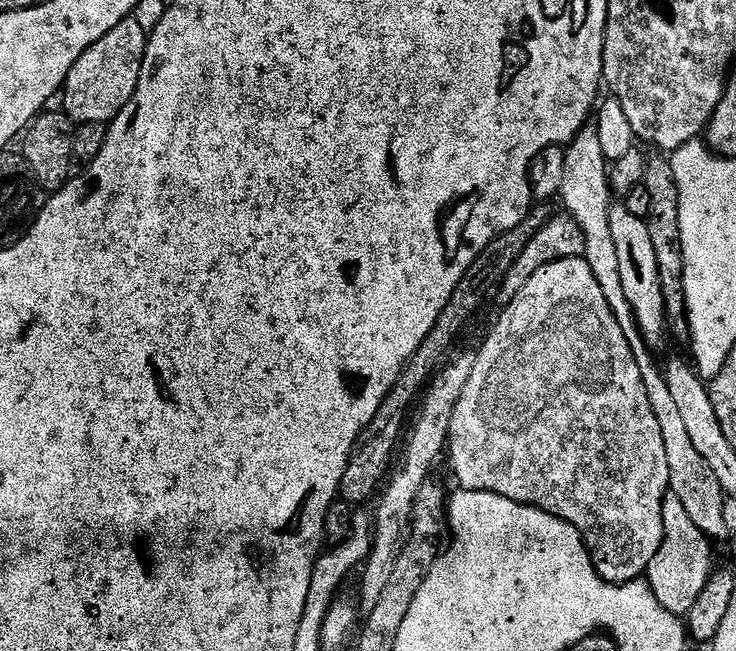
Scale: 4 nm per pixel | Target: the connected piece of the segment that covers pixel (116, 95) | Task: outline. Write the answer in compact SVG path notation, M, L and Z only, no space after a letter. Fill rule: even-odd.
M136 18L118 22L110 34L98 38L94 46L90 46L74 62L67 80L64 82L62 110L76 124L86 122L102 122L108 124L130 102L134 90L138 86L138 78L144 61L144 51L148 45L149 33L144 32Z

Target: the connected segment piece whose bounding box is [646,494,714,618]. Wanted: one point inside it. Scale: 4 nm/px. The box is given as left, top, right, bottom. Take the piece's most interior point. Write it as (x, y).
(681, 568)

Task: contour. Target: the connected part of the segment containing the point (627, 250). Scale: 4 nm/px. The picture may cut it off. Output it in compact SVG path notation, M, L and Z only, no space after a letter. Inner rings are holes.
M613 203L608 211L610 218L610 238L614 238L614 251L618 254L618 275L622 278L622 291L626 294L626 302L630 302L630 310L636 316L636 324L644 341L656 346L669 331L668 315L664 309L662 290L658 282L658 260L654 258L654 246L650 243L650 230L647 220L634 218L623 203Z

